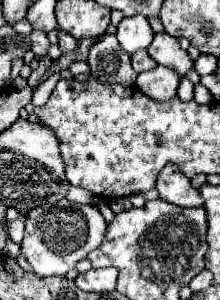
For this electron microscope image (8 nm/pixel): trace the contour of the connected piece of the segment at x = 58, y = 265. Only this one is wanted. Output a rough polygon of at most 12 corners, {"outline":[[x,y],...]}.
{"outline":[[96,206],[28,210],[20,248],[38,276],[66,276],[104,242]]}

